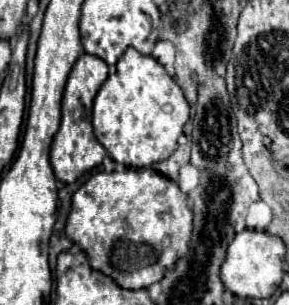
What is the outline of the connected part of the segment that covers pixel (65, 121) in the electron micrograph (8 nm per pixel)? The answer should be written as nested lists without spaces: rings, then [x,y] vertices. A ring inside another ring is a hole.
[[[84,53],[70,71],[64,99],[62,99],[62,121],[60,121],[58,133],[54,135],[52,151],[50,151],[50,163],[52,163],[54,175],[62,183],[74,183],[80,175],[98,167],[106,155],[106,149],[98,143],[92,131],[94,97],[100,85],[106,81],[106,77],[108,77],[108,65],[102,59],[88,53]]]

